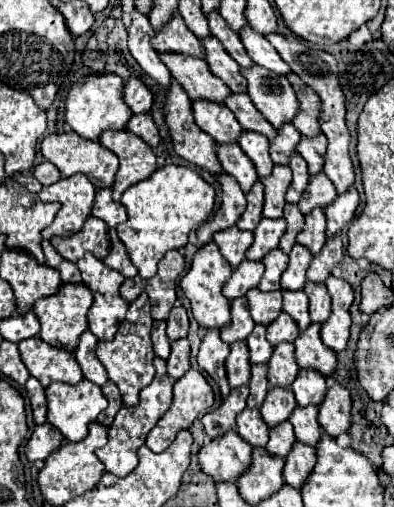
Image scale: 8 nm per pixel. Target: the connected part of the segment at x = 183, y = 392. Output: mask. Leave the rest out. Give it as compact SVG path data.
M190 368L182 378L174 382L174 402L172 408L158 420L146 438L146 446L154 452L166 450L176 434L184 428L190 428L198 414L204 414L214 404L212 386L206 378Z

